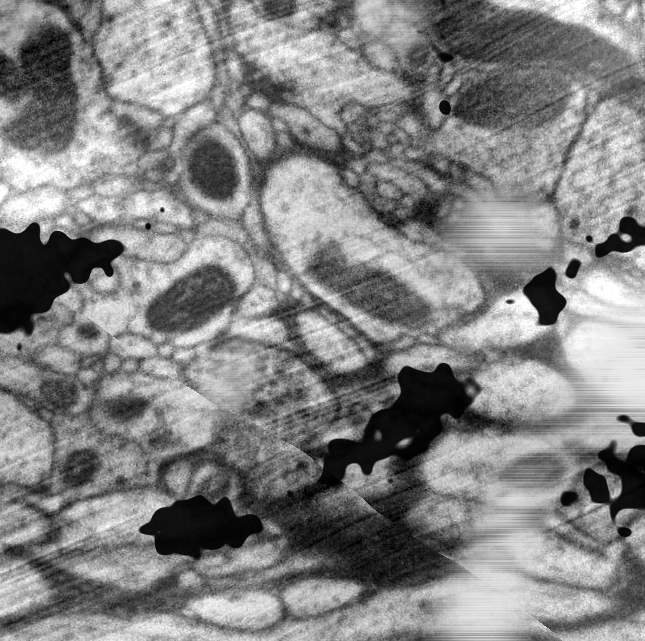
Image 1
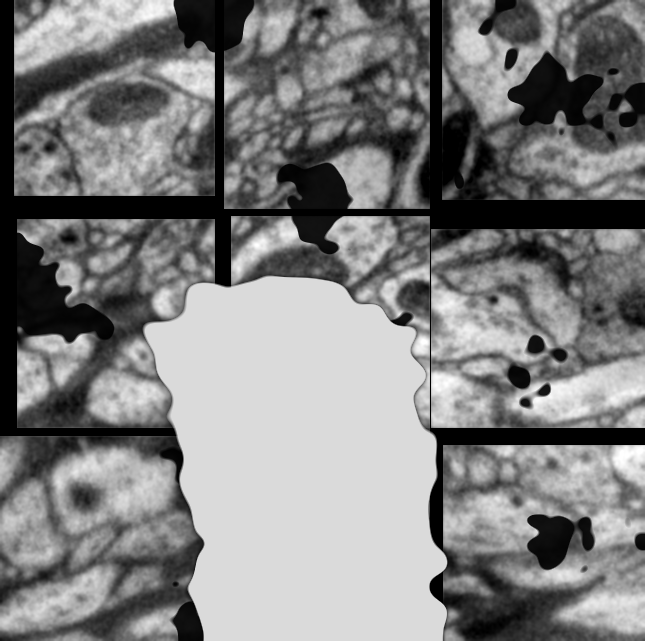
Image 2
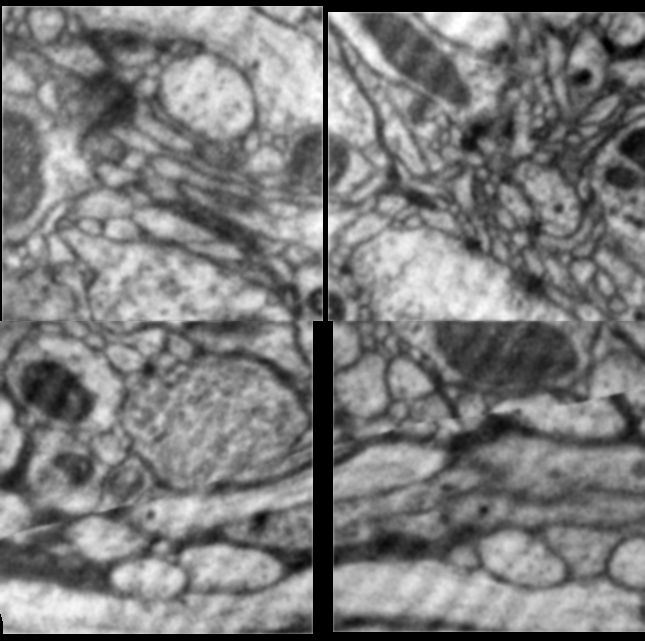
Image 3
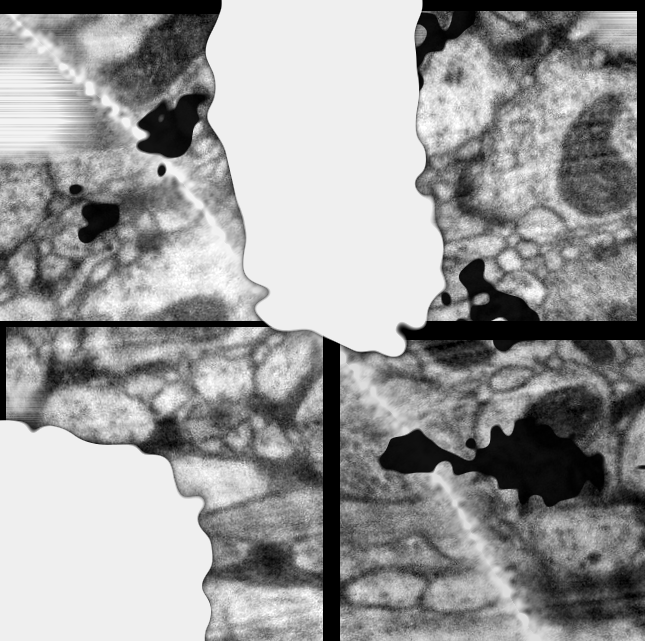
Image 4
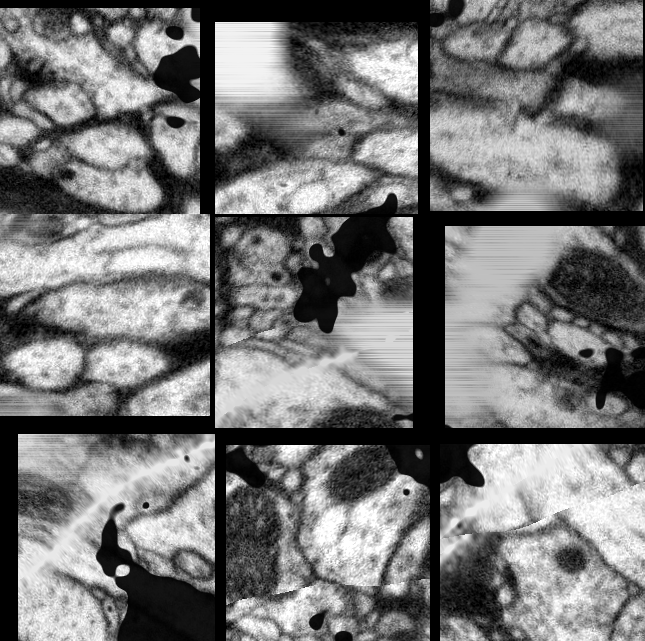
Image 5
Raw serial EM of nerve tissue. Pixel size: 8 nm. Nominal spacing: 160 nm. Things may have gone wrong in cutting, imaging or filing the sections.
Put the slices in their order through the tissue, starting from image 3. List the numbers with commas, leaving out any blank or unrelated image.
3, 4, 1, 2, 5

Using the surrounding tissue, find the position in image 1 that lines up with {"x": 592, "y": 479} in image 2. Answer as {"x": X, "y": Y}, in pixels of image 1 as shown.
{"x": 75, "y": 472}

